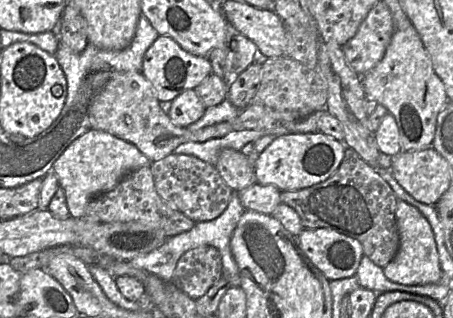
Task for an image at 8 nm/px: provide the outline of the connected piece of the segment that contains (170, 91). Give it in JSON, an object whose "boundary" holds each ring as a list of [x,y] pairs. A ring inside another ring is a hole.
{"boundary":[[[159,35],[144,54],[142,74],[152,84],[155,95],[161,102],[172,101],[184,91],[196,88],[213,73],[207,57],[191,54],[171,37]]]}

